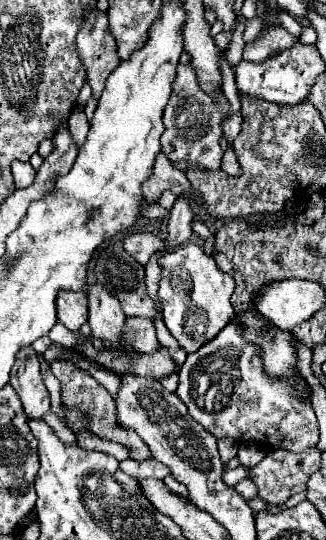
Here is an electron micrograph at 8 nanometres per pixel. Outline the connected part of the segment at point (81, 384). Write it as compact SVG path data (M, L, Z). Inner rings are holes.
M54 360L50 366L52 366L52 374L62 384L62 400L68 406L78 408L78 410L82 410L82 412L86 412L90 416L90 430L92 432L96 432L100 438L106 438L106 440L112 440L112 442L118 442L118 444L128 446L132 450L132 458L134 460L146 460L146 458L150 458L150 452L148 452L148 446L144 444L144 440L140 440L140 436L136 436L136 432L132 432L132 428L124 428L116 420L114 398L110 396L110 392L104 386L100 386L88 372L80 370L70 360Z

